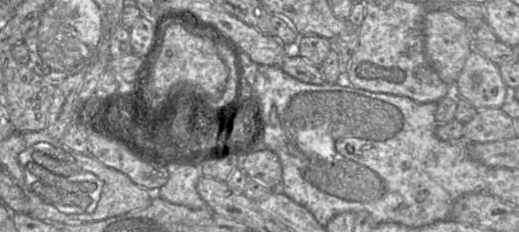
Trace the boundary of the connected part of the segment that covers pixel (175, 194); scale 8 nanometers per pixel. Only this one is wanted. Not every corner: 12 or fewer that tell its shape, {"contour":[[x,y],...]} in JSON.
{"contour":[[198,163],[168,165],[155,195],[177,205],[208,207],[197,192]]}

